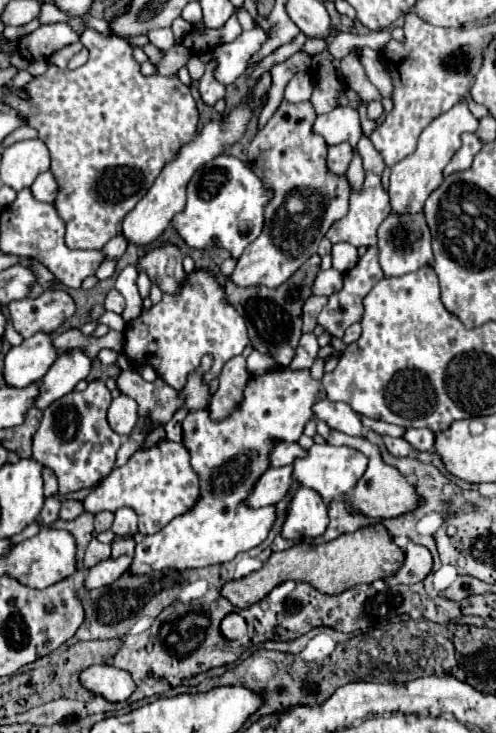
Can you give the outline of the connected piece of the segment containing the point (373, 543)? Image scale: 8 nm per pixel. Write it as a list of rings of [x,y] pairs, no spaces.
[[[368,525],[354,533],[348,533],[344,537],[338,537],[330,543],[312,545],[312,543],[296,543],[294,547],[272,553],[272,557],[264,563],[262,569],[236,579],[228,581],[222,587],[222,597],[226,597],[234,607],[250,607],[264,599],[272,587],[280,585],[282,581],[304,581],[310,583],[314,589],[318,589],[324,595],[336,595],[346,589],[352,589],[362,583],[372,583],[376,579],[386,579],[394,575],[404,563],[404,551],[396,547],[386,531],[384,525]]]

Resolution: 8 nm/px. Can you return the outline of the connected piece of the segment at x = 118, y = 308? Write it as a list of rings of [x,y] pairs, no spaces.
[[[112,289],[112,291],[108,291],[108,295],[106,295],[106,299],[104,299],[104,309],[106,311],[114,311],[114,313],[122,313],[124,311],[124,297],[116,291],[116,289]]]

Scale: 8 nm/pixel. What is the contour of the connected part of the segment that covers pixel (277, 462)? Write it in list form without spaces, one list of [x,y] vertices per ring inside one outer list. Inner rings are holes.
[[[278,443],[270,455],[272,467],[284,467],[296,461],[296,457],[306,457],[308,451],[300,447],[300,443]]]

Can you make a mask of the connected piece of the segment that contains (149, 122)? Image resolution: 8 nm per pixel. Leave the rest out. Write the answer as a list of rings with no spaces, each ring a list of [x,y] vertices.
[[[86,27],[82,31],[82,45],[90,51],[90,59],[82,67],[70,71],[50,65],[44,75],[26,85],[30,101],[6,95],[4,103],[18,109],[28,125],[38,129],[38,137],[50,149],[50,171],[60,185],[54,205],[66,223],[66,245],[70,249],[102,249],[112,237],[120,235],[120,221],[124,221],[140,197],[152,187],[164,163],[172,161],[178,149],[194,137],[198,109],[190,89],[178,77],[142,75],[128,41]]]

